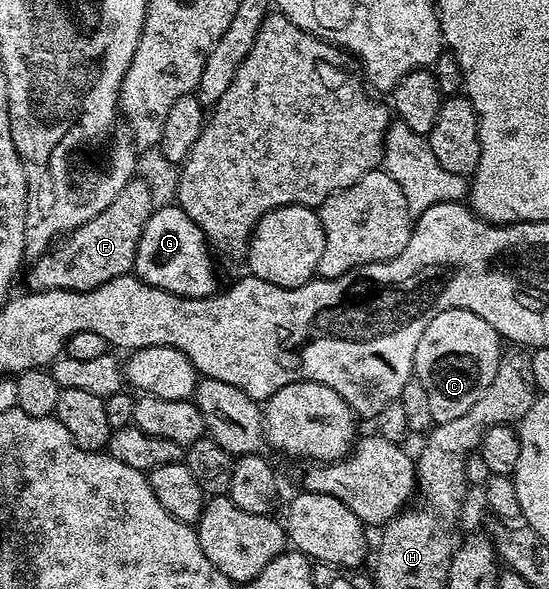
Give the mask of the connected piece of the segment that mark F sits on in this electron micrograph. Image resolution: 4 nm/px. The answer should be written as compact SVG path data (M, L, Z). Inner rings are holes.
M140 176L133 177L105 210L67 236L61 237L52 248L31 263L33 265L28 272L27 287L31 291L74 289L85 292L111 278L129 275L133 271L142 226L155 208L147 182Z

